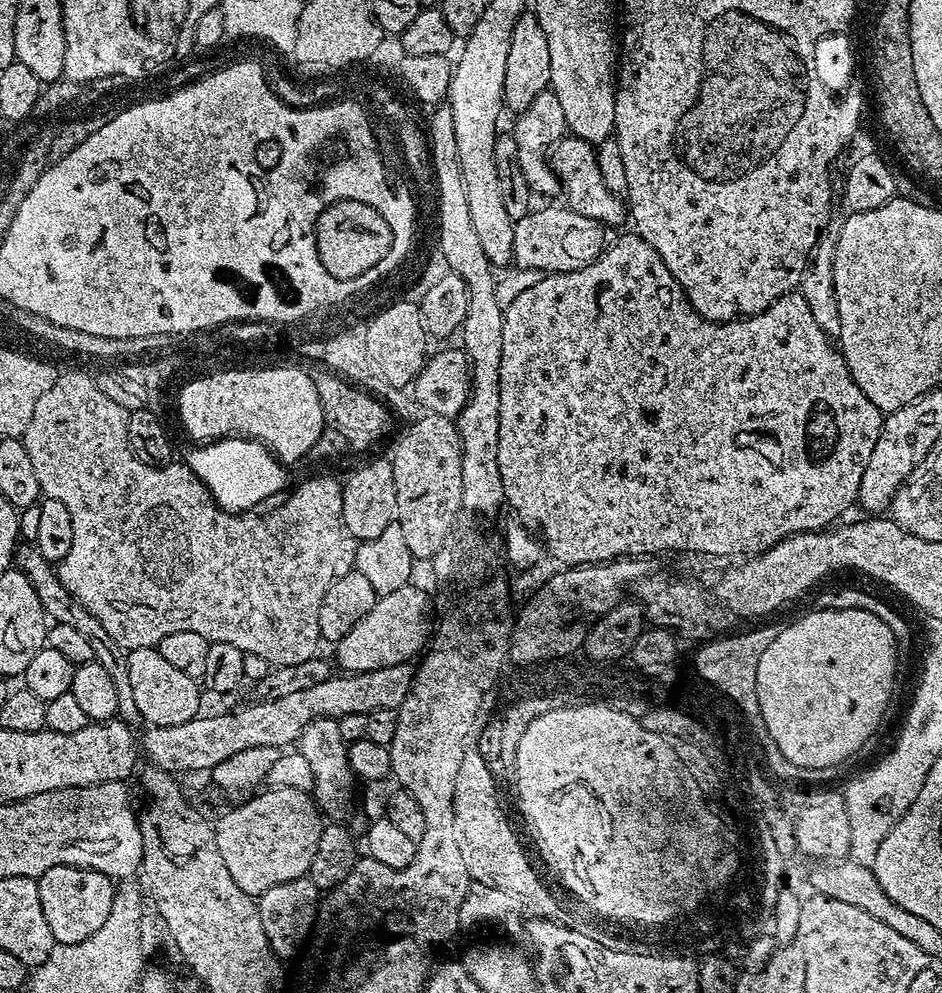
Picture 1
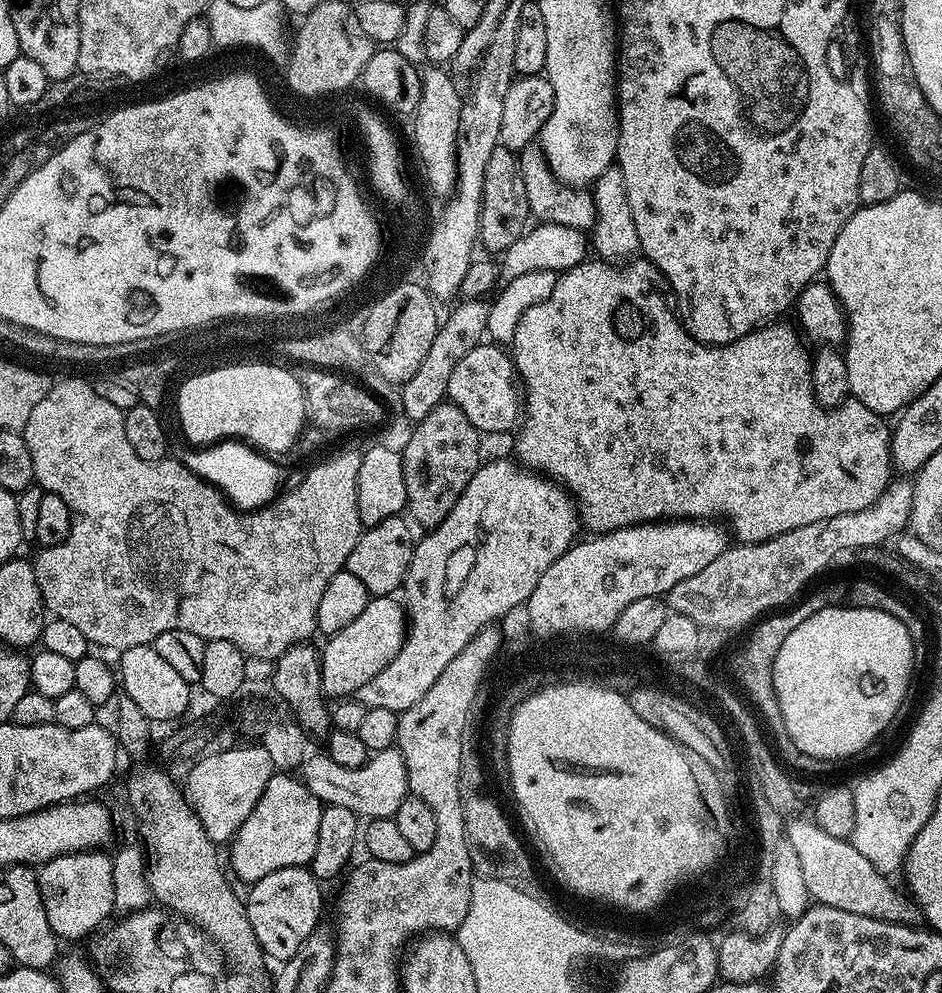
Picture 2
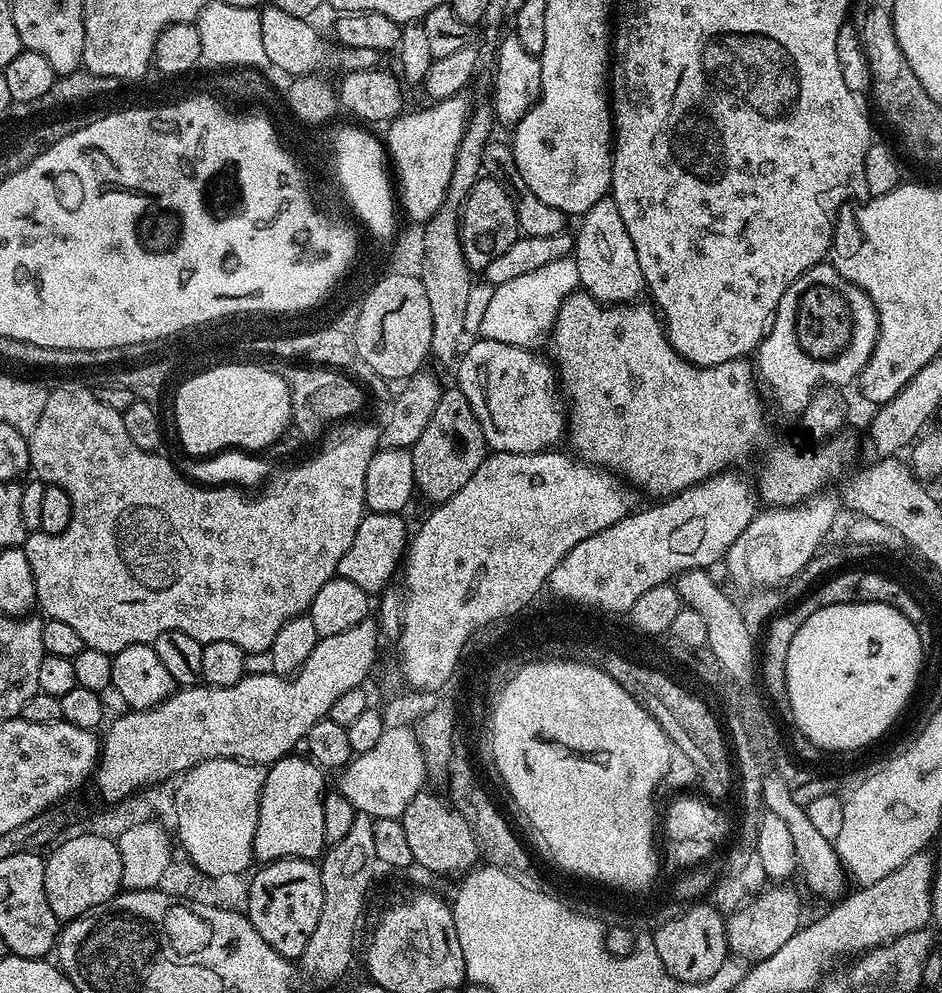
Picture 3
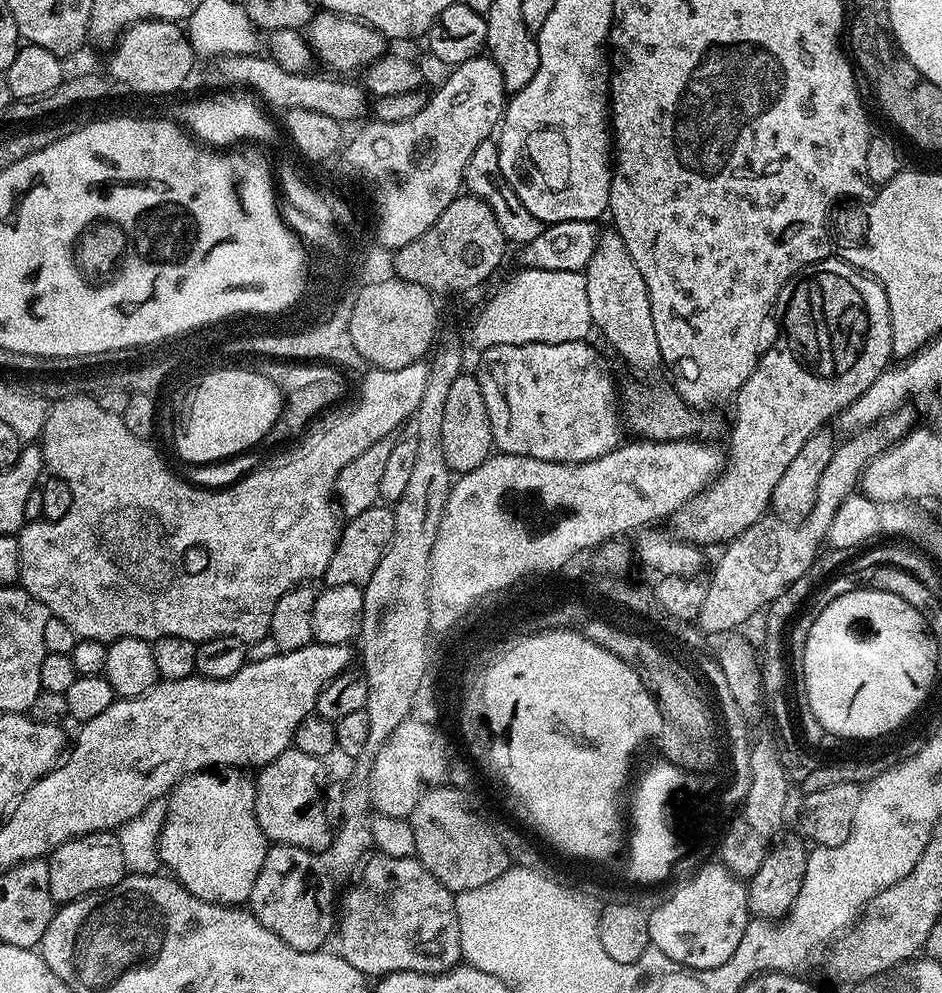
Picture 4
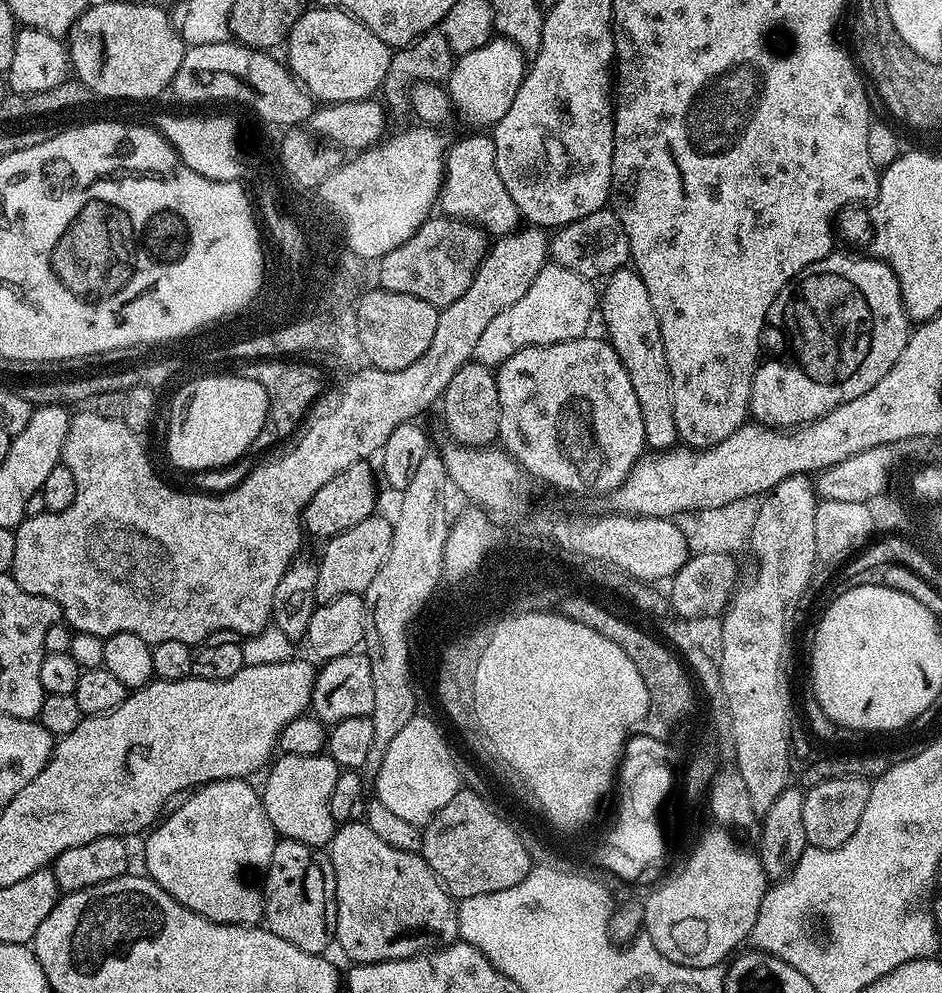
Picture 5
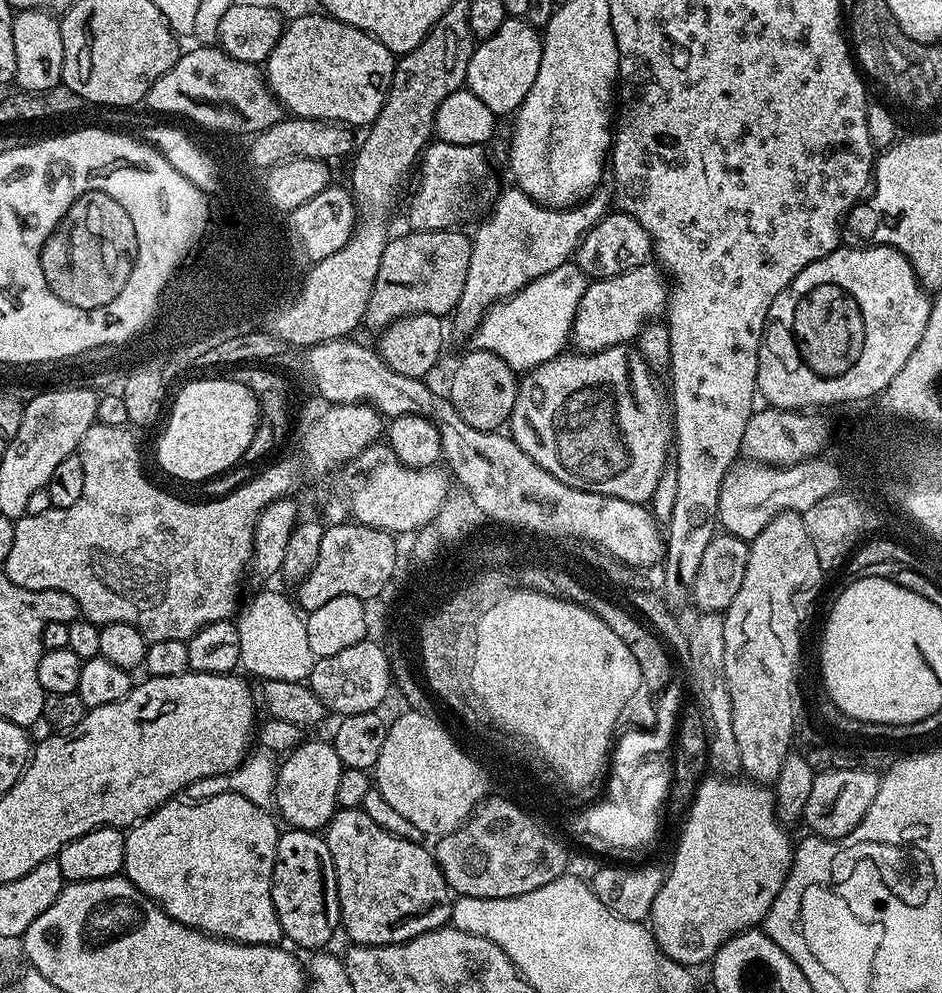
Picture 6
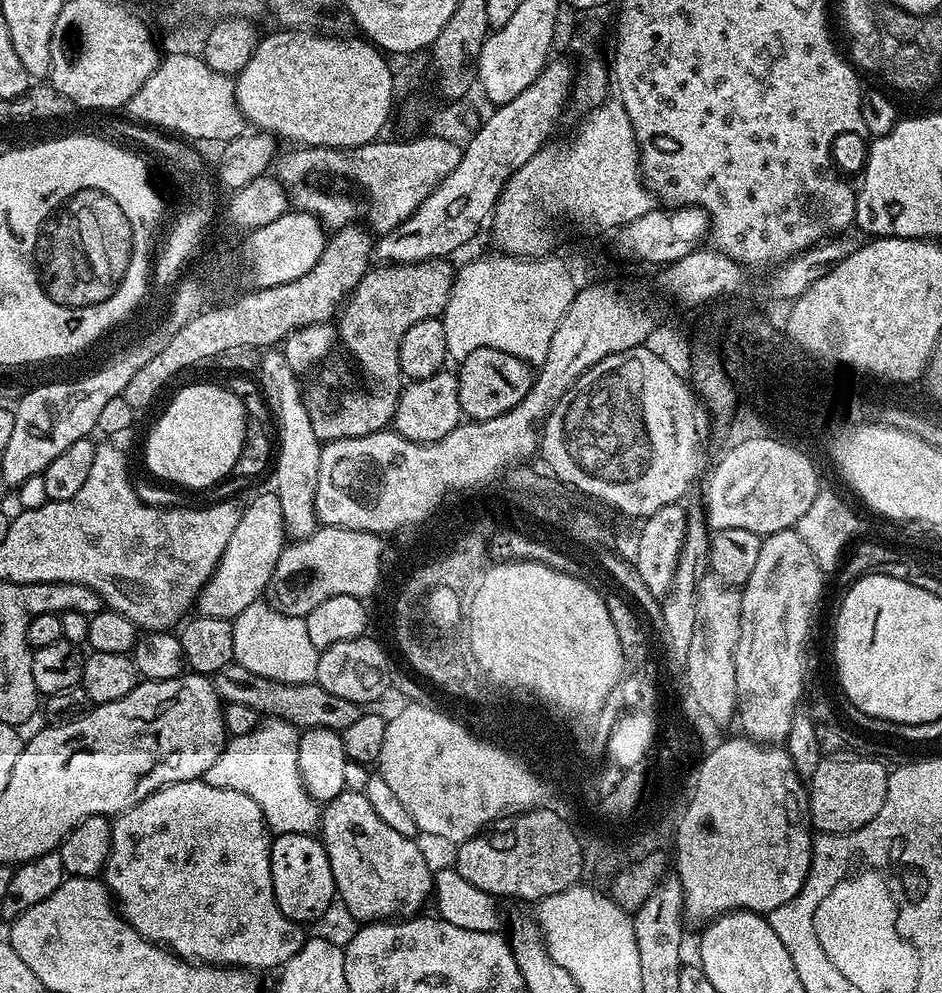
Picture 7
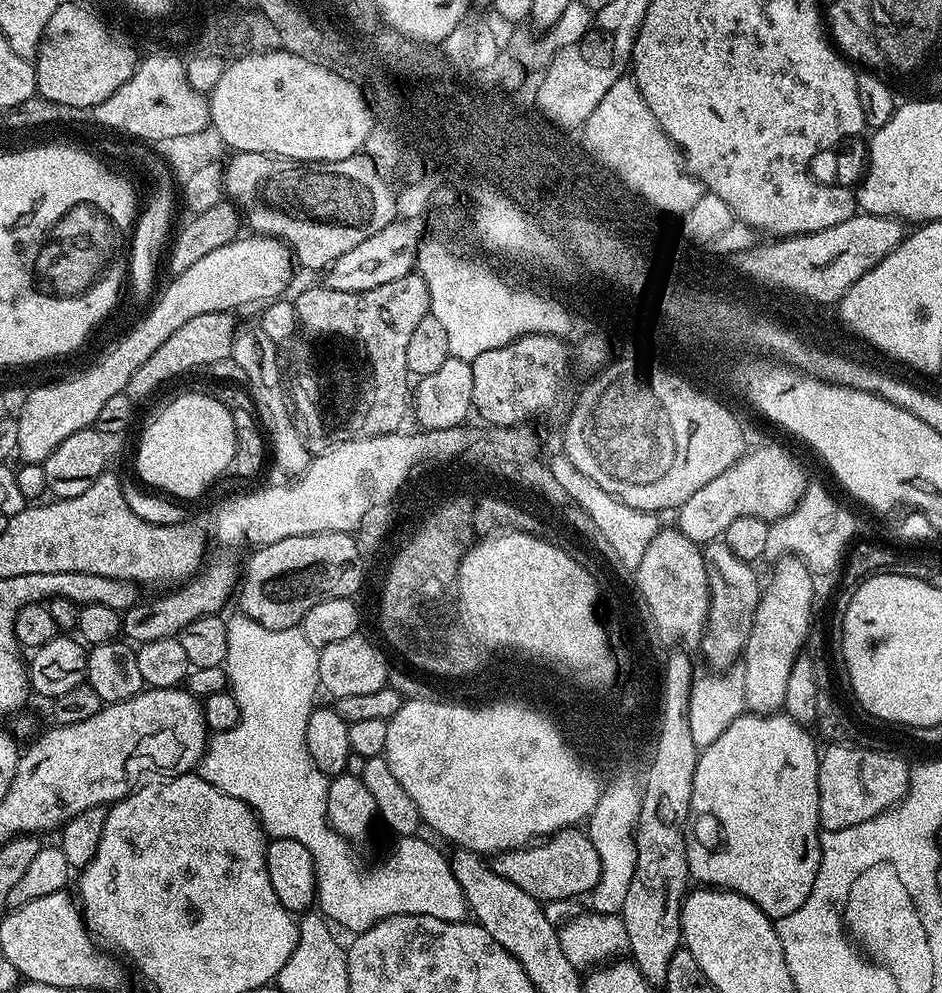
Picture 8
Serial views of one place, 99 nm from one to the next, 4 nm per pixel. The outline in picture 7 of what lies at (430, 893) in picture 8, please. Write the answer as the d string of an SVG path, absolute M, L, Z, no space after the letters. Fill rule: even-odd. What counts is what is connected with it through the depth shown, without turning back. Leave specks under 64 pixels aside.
M268 602L246 606L232 621L234 630L235 663L246 666L259 676L282 684L307 684L315 681L321 649L310 642L306 622L302 616L287 616ZM275 718L265 719L248 736L233 736L224 745L224 753L206 770L203 780L210 786L238 790L254 802L264 815L264 823L273 833L306 832L317 827L322 812L317 801L304 791L298 770L300 732L293 724Z

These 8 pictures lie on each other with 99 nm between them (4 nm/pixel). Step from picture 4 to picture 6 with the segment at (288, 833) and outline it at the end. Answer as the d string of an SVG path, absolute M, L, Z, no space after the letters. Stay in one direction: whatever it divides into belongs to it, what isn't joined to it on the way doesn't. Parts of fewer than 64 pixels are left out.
M305 739L279 761L276 770L276 795L274 808L279 819L289 829L301 828L303 832L319 833L327 829L338 811L338 782L345 767L341 764L334 746L327 739Z

